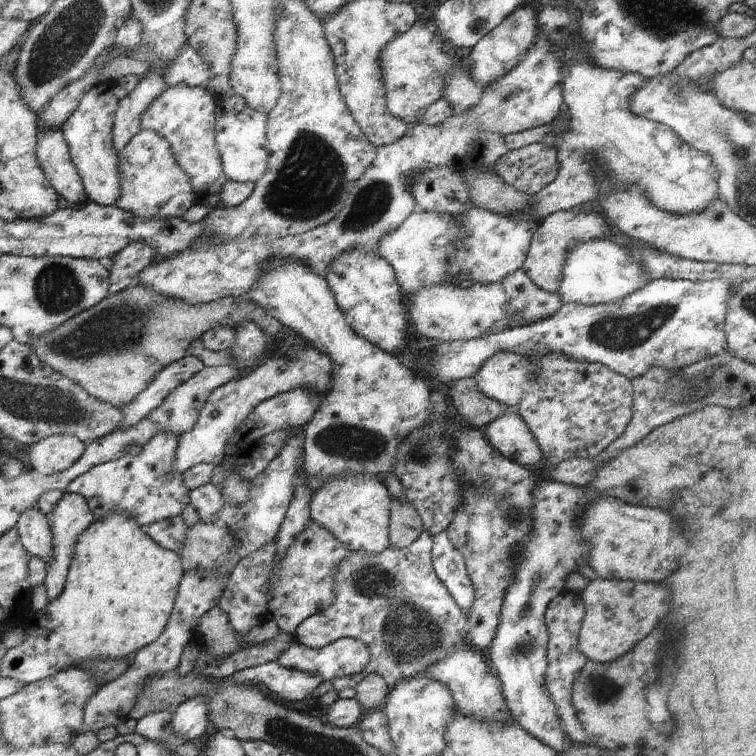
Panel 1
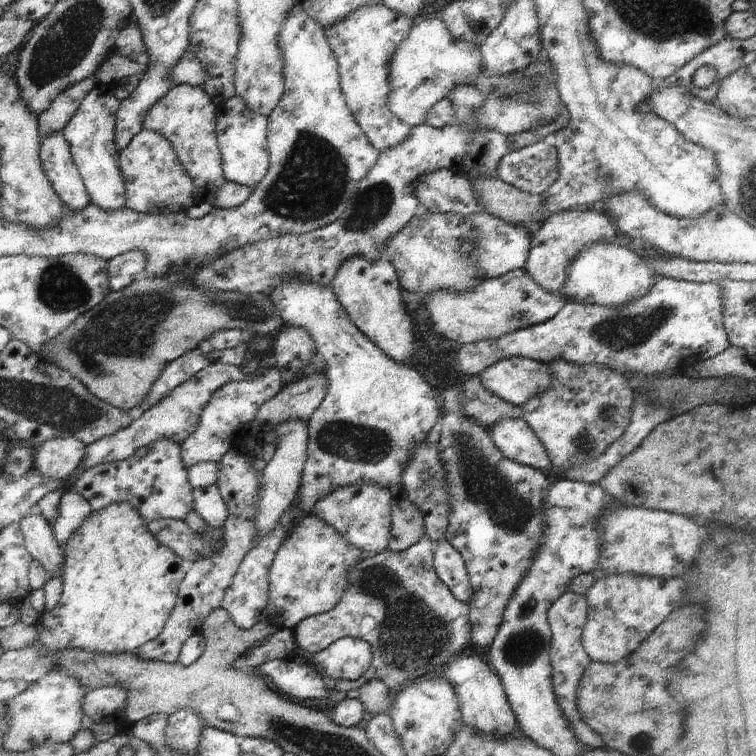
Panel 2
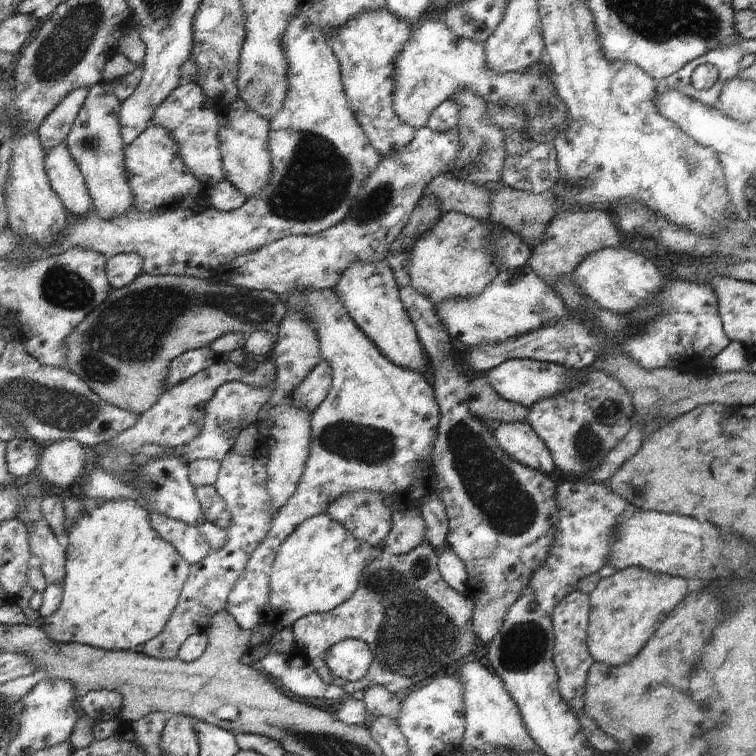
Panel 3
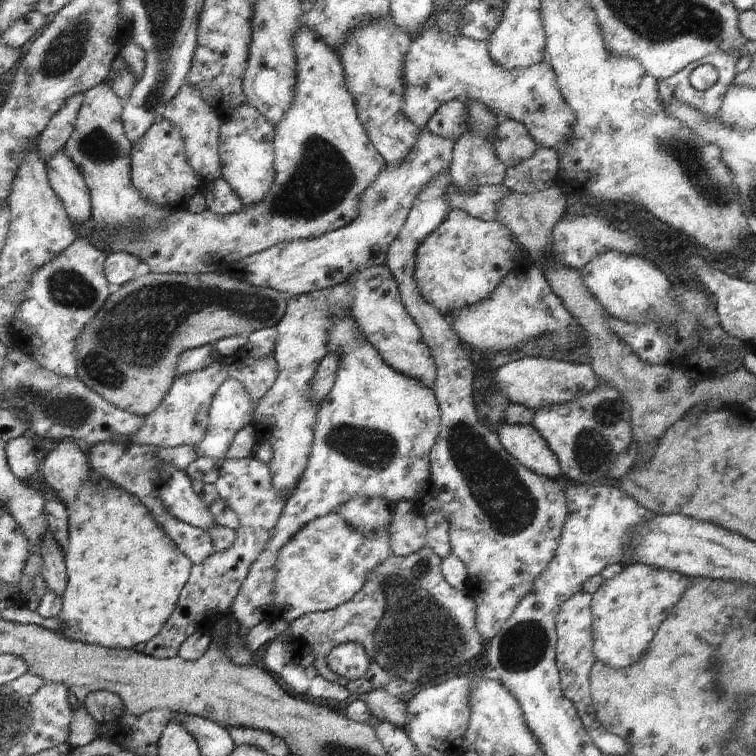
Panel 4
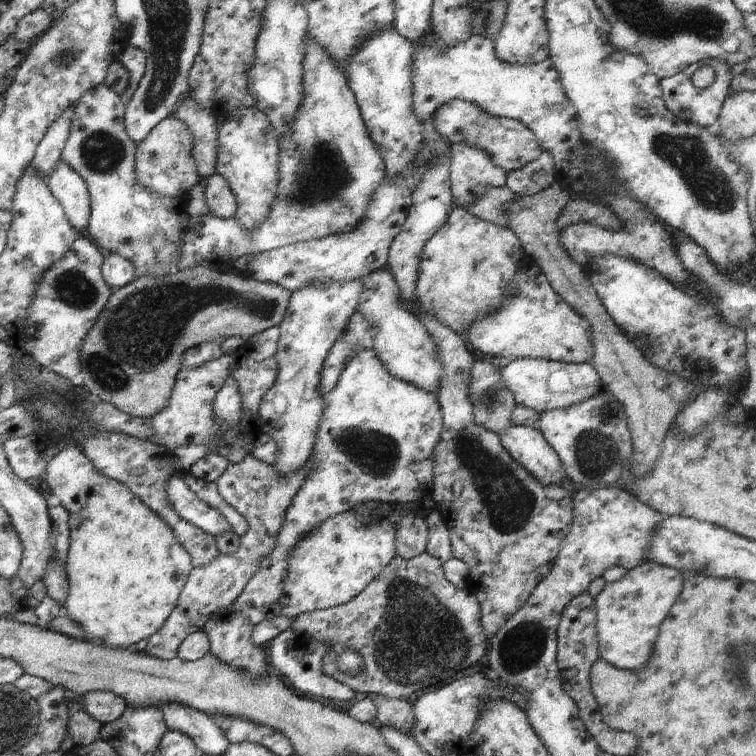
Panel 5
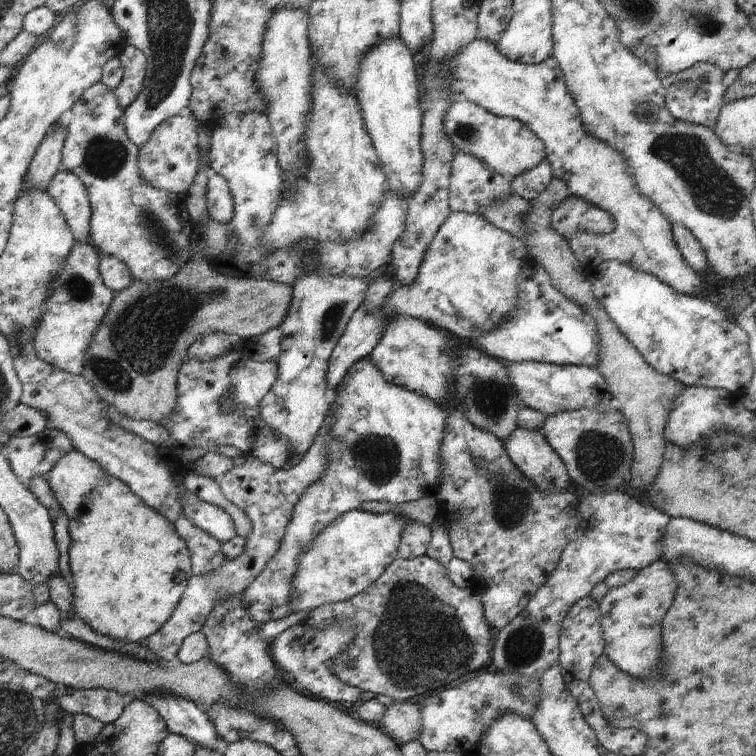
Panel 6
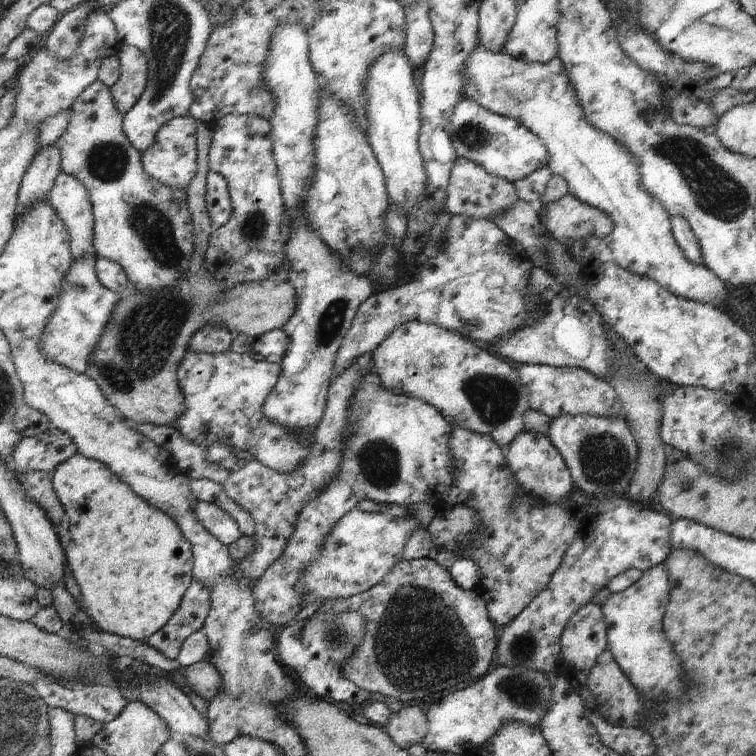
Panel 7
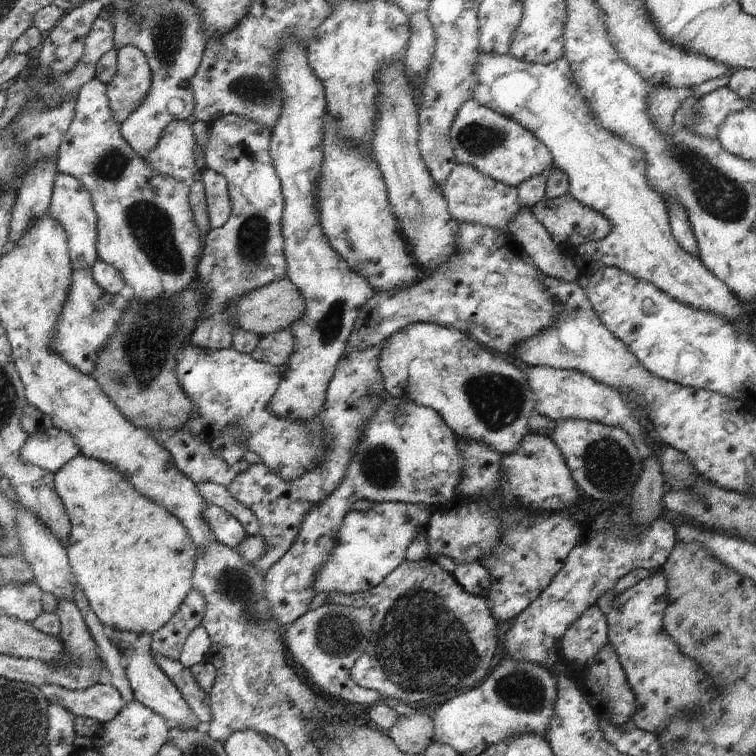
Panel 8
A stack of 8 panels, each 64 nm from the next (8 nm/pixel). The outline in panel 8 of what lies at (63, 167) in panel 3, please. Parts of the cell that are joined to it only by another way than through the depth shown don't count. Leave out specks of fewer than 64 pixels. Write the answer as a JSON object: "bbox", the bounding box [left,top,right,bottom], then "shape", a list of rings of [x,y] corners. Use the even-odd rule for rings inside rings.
{"bbox":[48,174,100,271],"shape":[[[68,174],[58,175],[48,213],[57,218],[63,224],[63,228],[67,229],[71,262],[75,271],[83,270],[83,268],[92,269],[100,259],[98,255],[98,214],[94,211],[94,206],[94,198],[91,196],[90,189],[82,181]]]}

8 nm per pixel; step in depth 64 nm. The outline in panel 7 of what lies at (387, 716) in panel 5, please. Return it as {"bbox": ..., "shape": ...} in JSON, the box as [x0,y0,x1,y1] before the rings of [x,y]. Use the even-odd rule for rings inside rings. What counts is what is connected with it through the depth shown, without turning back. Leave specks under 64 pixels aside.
{"bbox":[384,705,429,751],"shape":[[[408,705],[401,712],[394,706],[393,716],[384,730],[399,748],[408,751],[411,746],[423,745],[429,734],[429,720],[419,706]]]}

